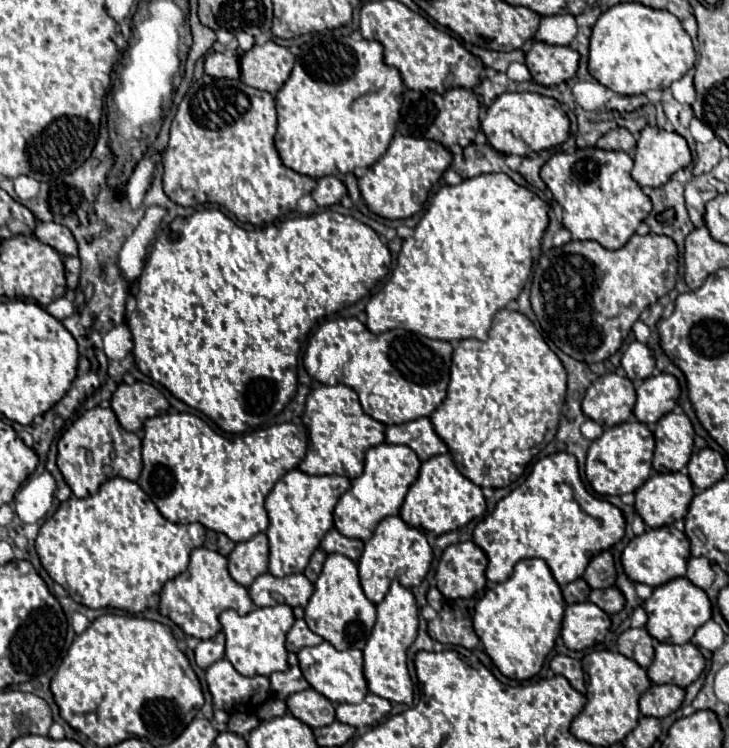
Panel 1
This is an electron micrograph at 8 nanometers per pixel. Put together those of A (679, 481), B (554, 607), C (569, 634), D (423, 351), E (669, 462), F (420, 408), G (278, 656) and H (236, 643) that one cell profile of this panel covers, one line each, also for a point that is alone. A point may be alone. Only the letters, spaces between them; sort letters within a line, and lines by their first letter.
A
B
C
D F
E
G H

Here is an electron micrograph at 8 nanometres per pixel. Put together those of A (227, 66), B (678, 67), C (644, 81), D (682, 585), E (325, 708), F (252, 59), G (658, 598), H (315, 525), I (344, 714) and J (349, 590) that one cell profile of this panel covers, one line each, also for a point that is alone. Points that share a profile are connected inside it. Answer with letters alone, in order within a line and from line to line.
A
B C
D G
E
F
H
I
J

